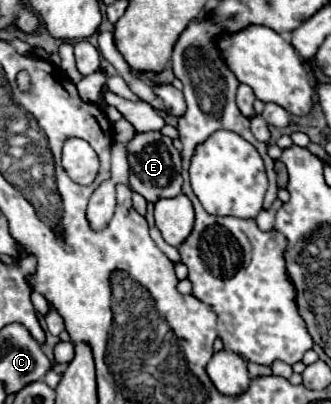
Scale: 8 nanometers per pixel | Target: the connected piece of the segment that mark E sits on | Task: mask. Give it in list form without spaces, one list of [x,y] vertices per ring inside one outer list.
[[[156,132],[136,134],[128,142],[128,160],[130,160],[130,188],[138,194],[142,194],[148,202],[158,202],[160,198],[174,198],[182,190],[182,166],[180,166],[180,154],[172,144],[172,138],[162,136]]]

